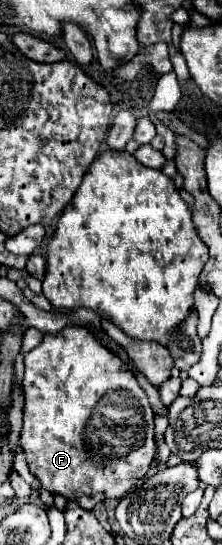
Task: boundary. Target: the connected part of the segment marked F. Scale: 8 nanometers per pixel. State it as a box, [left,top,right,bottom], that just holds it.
[21,326,155,510]

